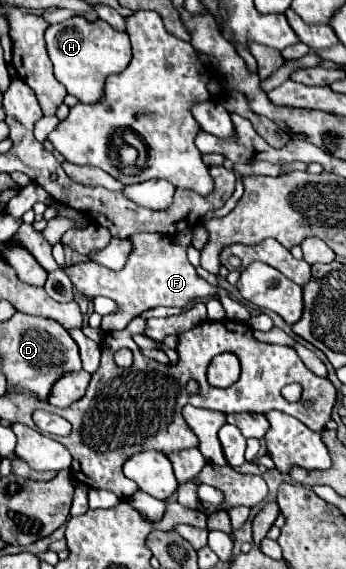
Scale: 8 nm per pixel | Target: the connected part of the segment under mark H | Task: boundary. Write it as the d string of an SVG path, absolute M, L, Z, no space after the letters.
M74 17L64 23L50 25L46 31L46 43L56 79L70 95L84 103L96 103L104 91L104 79L112 73L124 71L132 59L128 33L112 31L102 19L88 21L84 17Z

